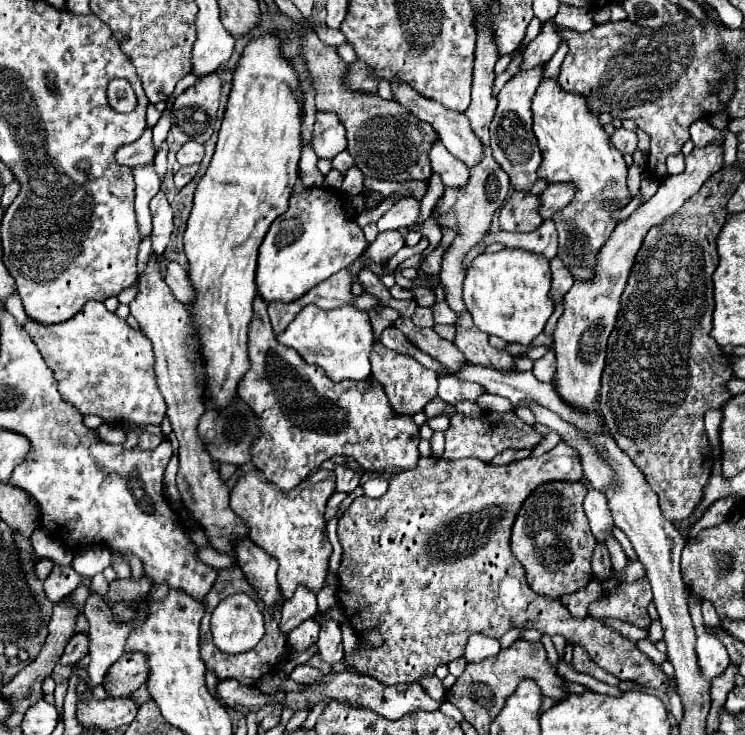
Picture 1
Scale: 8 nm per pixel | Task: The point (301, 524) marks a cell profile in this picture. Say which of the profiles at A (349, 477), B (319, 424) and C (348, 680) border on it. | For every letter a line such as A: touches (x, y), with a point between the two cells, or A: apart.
A: touches (334, 481)
B: touches (278, 486)
C: apart

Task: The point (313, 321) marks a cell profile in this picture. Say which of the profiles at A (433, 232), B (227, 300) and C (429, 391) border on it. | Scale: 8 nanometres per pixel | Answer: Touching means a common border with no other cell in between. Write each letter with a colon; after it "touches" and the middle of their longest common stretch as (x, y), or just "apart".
A: apart
B: apart
C: touches (370, 360)

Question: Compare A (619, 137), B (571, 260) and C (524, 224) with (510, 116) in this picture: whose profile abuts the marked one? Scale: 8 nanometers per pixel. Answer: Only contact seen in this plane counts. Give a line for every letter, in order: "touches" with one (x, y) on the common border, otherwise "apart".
A: apart
B: touches (533, 131)
C: touches (519, 189)

